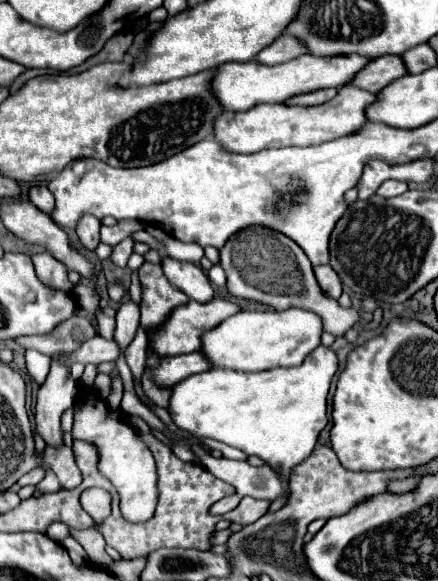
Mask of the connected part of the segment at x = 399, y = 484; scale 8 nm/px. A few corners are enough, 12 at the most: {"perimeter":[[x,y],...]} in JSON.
{"perimeter":[[417,479],[389,480],[387,490],[403,494],[416,488]]}

